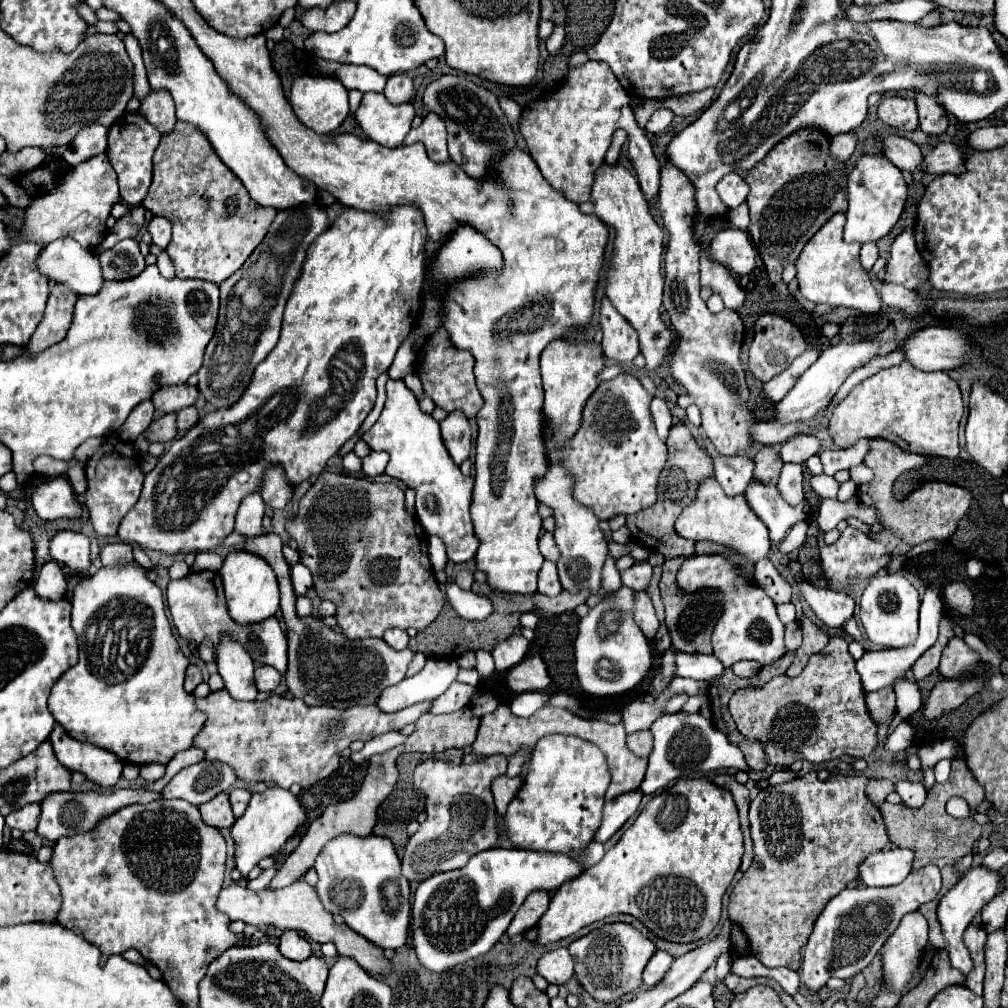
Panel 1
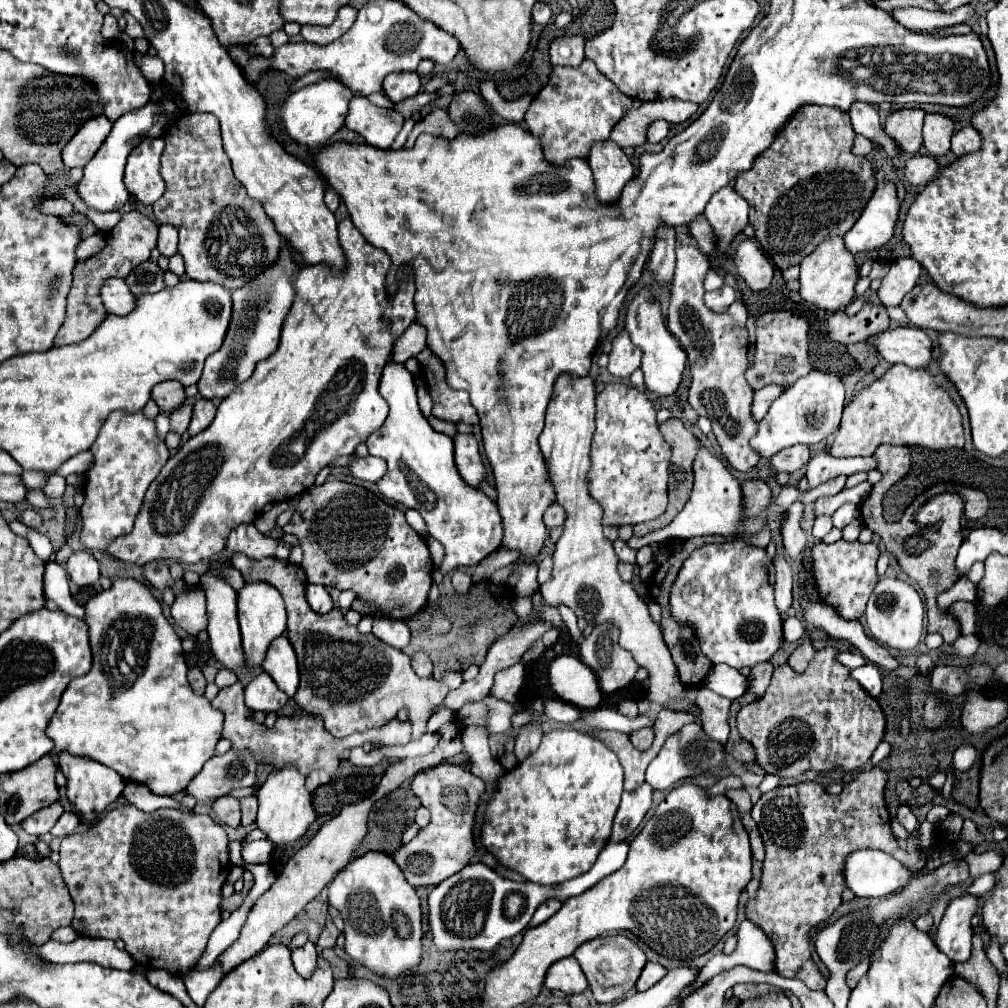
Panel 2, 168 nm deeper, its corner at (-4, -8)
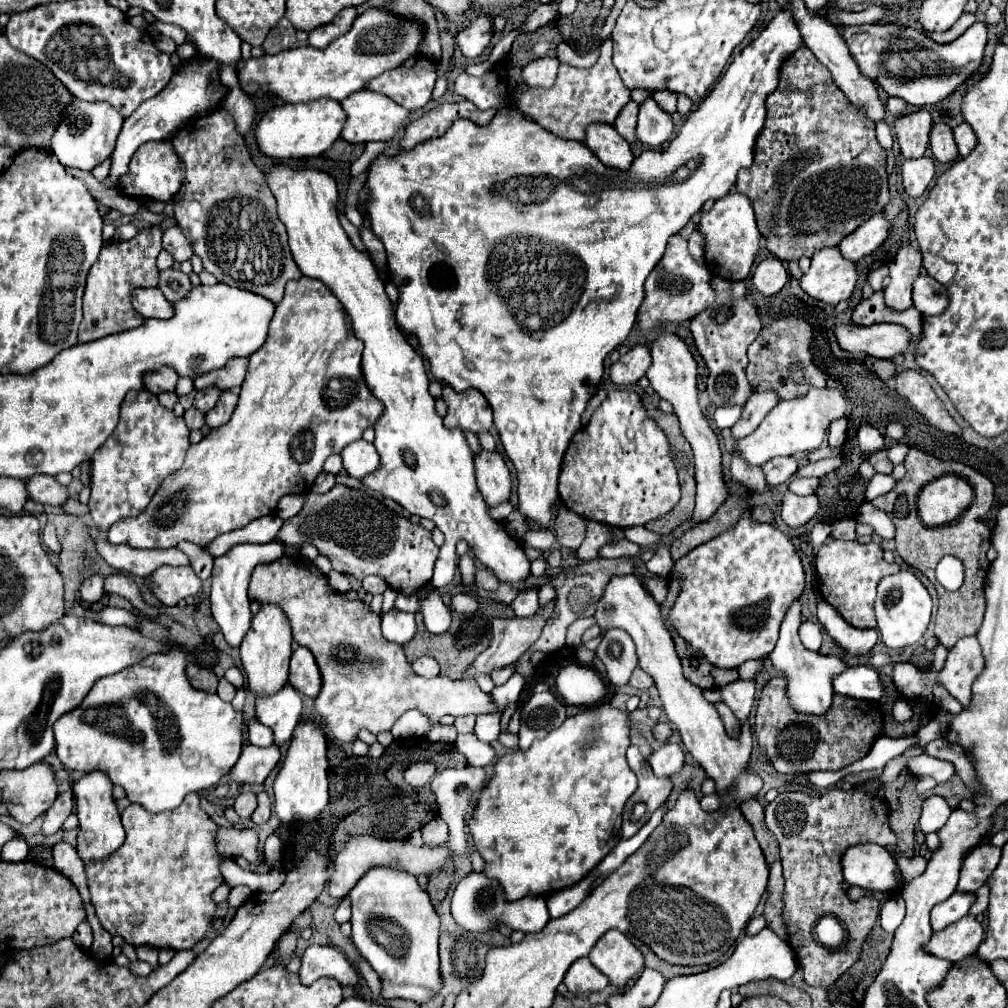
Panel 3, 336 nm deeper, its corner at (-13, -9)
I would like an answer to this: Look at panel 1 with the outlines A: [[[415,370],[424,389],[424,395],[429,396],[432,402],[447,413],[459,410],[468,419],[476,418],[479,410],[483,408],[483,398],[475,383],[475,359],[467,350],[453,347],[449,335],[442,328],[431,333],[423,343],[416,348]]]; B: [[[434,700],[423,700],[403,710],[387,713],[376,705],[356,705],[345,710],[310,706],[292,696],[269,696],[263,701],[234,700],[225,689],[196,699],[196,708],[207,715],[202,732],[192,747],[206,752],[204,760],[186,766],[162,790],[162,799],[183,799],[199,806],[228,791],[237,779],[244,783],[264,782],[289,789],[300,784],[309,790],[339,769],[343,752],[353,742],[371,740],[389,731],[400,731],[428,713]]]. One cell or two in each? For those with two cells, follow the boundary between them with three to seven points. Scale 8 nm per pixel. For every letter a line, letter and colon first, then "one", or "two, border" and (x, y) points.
A: one
B: two, border (204, 760), (222, 760), (228, 763), (234, 769), (238, 778)

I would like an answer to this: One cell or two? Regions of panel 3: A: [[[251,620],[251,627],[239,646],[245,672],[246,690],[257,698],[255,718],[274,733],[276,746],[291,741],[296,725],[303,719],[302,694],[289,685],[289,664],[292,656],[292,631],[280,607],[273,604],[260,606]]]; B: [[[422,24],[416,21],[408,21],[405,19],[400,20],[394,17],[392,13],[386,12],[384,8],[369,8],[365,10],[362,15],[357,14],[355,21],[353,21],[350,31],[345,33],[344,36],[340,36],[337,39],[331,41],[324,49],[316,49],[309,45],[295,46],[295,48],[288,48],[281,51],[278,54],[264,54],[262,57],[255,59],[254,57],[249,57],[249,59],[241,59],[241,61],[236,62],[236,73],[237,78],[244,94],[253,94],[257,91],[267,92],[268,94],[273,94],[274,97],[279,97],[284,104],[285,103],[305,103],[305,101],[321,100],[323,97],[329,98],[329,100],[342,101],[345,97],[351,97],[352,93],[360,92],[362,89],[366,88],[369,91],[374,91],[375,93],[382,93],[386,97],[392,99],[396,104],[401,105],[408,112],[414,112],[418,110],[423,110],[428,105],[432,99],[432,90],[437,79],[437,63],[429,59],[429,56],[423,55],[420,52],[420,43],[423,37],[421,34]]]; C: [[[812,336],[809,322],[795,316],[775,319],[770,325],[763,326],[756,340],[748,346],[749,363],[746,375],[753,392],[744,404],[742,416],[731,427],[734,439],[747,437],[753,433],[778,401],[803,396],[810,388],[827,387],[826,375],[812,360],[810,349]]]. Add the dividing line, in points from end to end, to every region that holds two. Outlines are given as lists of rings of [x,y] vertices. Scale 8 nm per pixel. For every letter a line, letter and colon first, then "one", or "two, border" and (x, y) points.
A: two, border (288, 684), (286, 683), (272, 694), (257, 698)
B: two, border (420, 54), (409, 56), (394, 68), (385, 70), (371, 78), (364, 85), (365, 87)
C: two, border (753, 392), (773, 391), (780, 400)

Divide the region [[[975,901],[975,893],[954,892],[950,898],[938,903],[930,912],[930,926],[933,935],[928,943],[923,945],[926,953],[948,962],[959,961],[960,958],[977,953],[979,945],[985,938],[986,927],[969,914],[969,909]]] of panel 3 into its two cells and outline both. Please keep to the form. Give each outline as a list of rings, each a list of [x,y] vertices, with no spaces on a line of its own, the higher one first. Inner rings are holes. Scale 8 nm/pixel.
[[[954,892],[946,901],[934,906],[929,916],[933,932],[944,930],[945,927],[969,914],[974,901],[975,893]]]
[[[966,914],[944,930],[933,932],[928,943],[923,945],[924,951],[948,962],[977,953],[985,938],[986,927],[976,920],[975,916]]]

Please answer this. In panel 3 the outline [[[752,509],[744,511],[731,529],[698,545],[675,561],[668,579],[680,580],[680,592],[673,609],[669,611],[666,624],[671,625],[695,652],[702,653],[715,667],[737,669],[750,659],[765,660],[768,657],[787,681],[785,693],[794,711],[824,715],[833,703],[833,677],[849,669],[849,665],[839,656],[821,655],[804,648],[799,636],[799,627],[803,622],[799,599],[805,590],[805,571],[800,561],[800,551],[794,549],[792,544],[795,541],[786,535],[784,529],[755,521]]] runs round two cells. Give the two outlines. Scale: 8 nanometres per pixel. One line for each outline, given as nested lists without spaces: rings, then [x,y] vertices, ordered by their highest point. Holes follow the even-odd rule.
[[[752,509],[744,511],[731,529],[680,557],[668,576],[668,579],[680,580],[680,592],[673,609],[669,611],[666,624],[671,625],[695,652],[702,653],[712,666],[729,670],[737,669],[750,659],[769,658],[778,642],[785,615],[793,601],[799,600],[805,590],[805,571],[800,561],[800,551],[792,545],[795,541],[786,535],[784,529],[755,521]]]
[[[800,600],[793,601],[791,609],[788,610],[785,619],[782,621],[778,642],[770,653],[769,660],[787,681],[785,693],[794,711],[801,714],[821,716],[829,711],[833,703],[833,677],[845,669],[849,669],[849,665],[839,656],[821,655],[804,648],[801,636],[799,636],[799,627],[803,622],[801,608]]]

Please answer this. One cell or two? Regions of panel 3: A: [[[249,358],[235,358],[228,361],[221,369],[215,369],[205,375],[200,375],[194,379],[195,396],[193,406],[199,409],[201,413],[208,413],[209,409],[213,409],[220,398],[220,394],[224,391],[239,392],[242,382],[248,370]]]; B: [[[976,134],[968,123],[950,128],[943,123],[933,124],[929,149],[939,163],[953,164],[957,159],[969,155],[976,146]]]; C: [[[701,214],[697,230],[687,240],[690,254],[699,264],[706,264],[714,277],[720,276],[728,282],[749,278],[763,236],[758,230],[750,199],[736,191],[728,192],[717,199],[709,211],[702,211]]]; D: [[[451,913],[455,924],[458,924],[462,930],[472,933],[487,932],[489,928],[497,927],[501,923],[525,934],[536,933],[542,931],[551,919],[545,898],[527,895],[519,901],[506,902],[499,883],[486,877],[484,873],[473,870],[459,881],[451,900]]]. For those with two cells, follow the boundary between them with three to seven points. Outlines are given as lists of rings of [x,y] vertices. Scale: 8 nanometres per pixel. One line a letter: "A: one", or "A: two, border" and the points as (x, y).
A: two, border (195, 390), (213, 383), (222, 391)
B: two, border (953, 128), (951, 133), (953, 141), (957, 146), (959, 157)
C: two, border (698, 230), (703, 238), (703, 257), (705, 263)
D: one

